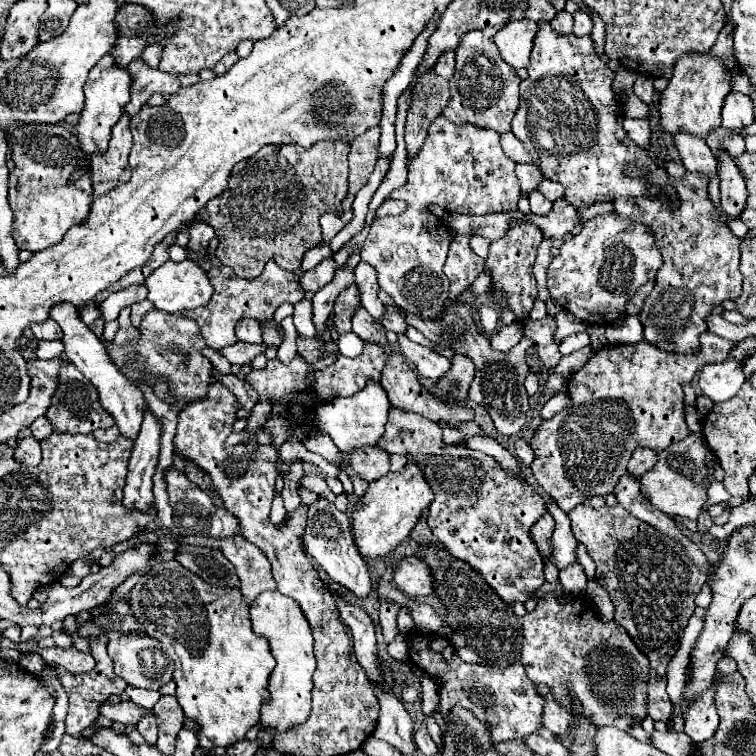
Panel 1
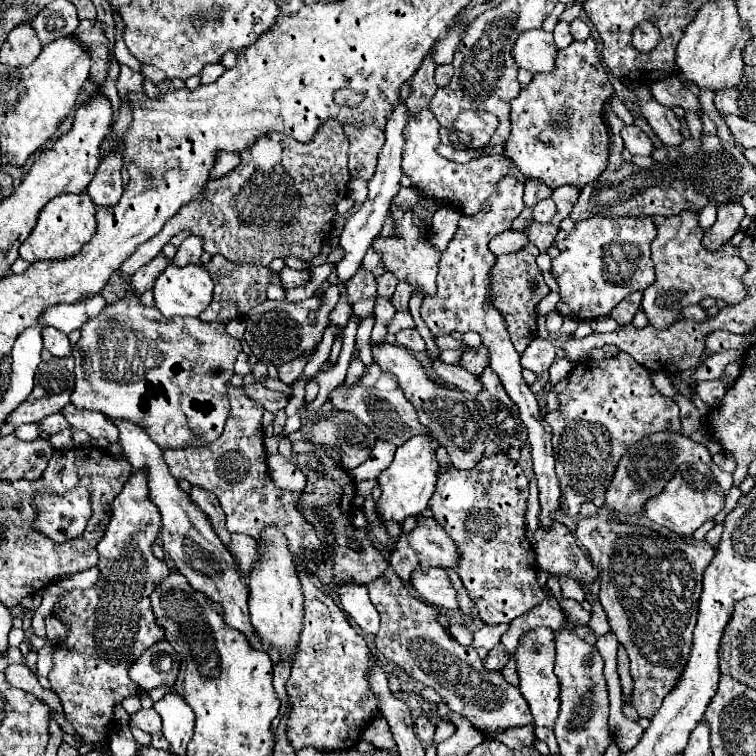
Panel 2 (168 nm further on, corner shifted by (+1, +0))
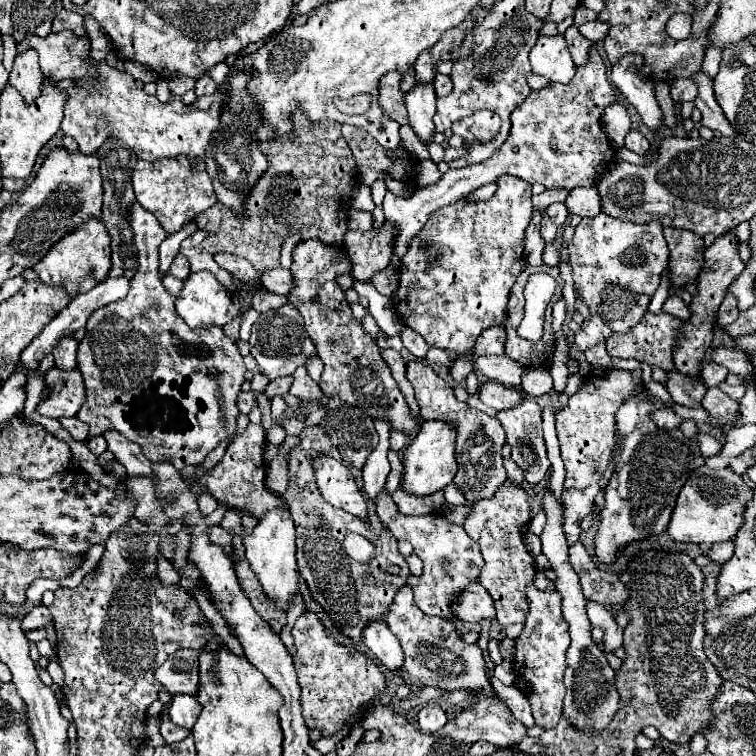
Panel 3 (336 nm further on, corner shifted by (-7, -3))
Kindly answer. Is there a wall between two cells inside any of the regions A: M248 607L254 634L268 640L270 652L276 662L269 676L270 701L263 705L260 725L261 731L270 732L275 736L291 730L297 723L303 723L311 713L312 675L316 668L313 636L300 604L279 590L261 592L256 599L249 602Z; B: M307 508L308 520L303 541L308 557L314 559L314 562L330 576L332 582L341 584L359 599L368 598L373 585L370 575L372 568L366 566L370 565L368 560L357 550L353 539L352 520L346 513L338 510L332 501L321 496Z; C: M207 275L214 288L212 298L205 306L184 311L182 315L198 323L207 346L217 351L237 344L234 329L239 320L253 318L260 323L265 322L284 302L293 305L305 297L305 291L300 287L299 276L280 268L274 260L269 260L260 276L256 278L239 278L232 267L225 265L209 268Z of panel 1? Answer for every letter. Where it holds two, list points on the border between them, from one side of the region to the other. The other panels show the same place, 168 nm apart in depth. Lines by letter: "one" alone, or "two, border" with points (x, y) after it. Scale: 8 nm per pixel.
A: one
B: one
C: one

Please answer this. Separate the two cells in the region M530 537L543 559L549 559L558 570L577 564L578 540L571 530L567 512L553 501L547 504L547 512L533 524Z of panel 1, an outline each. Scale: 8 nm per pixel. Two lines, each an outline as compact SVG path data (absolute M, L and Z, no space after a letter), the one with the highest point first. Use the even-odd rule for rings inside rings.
M553 501L547 504L547 511L552 515L555 523L551 539L553 552L549 560L558 570L564 570L568 566L577 564L576 550L579 543L572 533L568 513L561 510Z
M548 511L530 529L530 537L532 537L532 541L538 547L543 559L549 559L552 556L553 547L551 539L554 529L554 518L552 518Z

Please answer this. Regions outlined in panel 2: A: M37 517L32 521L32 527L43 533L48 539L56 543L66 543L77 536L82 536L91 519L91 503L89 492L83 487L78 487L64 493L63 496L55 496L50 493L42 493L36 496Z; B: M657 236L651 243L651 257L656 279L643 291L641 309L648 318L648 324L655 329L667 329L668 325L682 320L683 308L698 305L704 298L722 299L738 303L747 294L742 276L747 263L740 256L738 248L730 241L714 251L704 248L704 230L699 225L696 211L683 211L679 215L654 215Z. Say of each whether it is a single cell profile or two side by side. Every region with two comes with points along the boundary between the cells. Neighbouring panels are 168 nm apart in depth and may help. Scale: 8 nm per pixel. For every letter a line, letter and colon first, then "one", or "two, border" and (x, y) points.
A: one
B: one

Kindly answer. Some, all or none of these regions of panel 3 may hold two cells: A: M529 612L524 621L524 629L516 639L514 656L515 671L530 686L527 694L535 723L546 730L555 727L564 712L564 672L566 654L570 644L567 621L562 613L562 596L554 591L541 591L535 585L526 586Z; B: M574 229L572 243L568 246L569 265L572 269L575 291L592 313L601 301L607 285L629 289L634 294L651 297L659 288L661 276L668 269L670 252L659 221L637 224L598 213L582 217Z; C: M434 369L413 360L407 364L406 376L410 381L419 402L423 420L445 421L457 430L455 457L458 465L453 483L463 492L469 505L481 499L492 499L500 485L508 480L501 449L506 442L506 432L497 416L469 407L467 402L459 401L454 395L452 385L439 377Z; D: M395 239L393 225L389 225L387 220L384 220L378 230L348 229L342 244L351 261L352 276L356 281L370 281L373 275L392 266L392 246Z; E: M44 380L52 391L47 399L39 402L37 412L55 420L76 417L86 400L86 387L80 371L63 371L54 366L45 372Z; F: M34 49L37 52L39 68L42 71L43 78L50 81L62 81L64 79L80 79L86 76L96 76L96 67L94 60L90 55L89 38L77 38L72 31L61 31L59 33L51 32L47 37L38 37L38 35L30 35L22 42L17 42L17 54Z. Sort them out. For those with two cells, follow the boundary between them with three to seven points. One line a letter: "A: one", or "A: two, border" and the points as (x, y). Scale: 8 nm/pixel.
A: one
B: one
C: one
D: one
E: one
F: one

